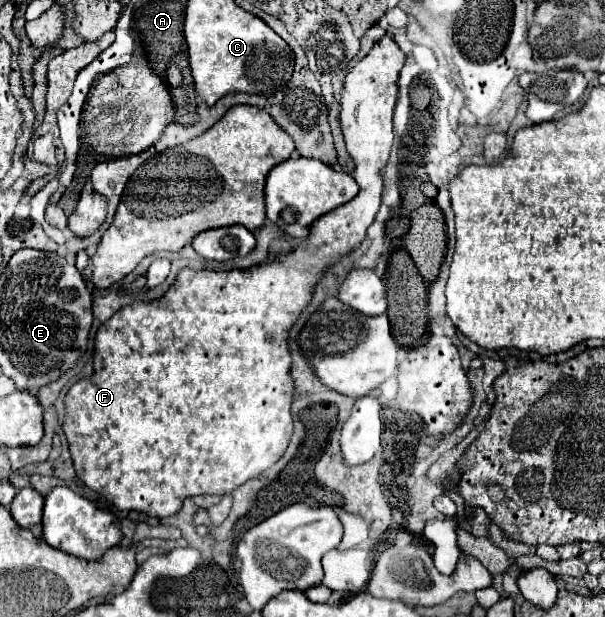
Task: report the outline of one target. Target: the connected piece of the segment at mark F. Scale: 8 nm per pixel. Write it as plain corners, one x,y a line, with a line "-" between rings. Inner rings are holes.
383,35
373,49
363,57
353,69
343,79
343,91
341,91
341,111
339,111
339,123
343,129
343,137
347,143
347,153
351,155
355,169
353,169
353,179
359,183
361,191
357,197
353,197
349,203
337,207
333,213
327,213
319,217
313,227
311,235
293,251
291,255
269,263
261,265
255,269
247,271
229,271
229,273
215,273
215,271
193,271
193,269
183,269
175,283
169,287
165,297
157,301
133,301
125,305
121,311
117,311
109,321
105,321
95,335
95,373
89,379
77,381
65,395
65,425
63,431
67,435
69,447
71,447
71,457
75,463
77,477
93,491
103,495
105,501
113,503
121,511
143,511
151,517
169,517
181,509
183,499
193,497
193,495
203,495
203,493
231,493
235,487
243,485
247,479
253,479
261,475
265,469
269,469
273,463
279,461
279,457
285,453
291,433
293,433
293,417
291,417
291,401
293,401
293,381
289,379
289,369
291,369
291,355
289,355
289,329
297,315
307,307
309,297
313,293
313,285
317,283
317,277
325,273
335,261
339,261
343,255
355,249
357,243
365,239
367,227
373,223
375,213
381,203
381,191
383,191
383,179
381,173
389,161
391,145
393,145
393,109
397,103
397,81
399,81
399,71
405,65
405,53
397,47
397,43
389,37

